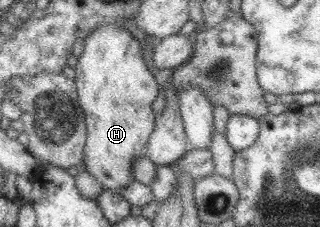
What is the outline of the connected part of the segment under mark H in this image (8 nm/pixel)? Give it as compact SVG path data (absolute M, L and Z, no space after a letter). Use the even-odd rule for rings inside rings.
M103 26L97 29L85 40L83 51L73 67L75 71L78 105L86 123L86 140L82 151L80 169L94 177L102 189L119 194L133 179L133 162L144 154L144 149L155 125L155 113L151 111L151 103L159 93L159 85L153 75L147 70L147 65L141 56L142 47L137 39L131 36L127 29L117 26Z

